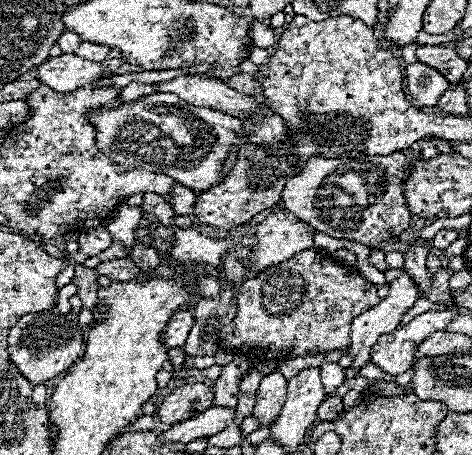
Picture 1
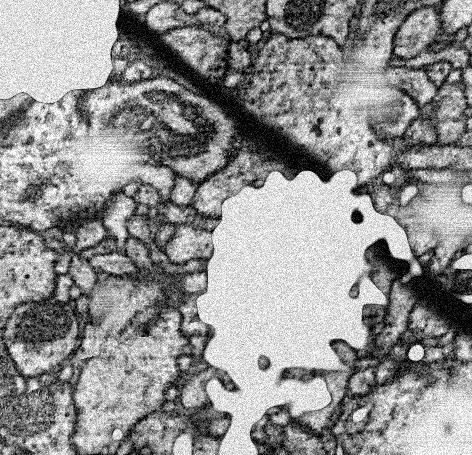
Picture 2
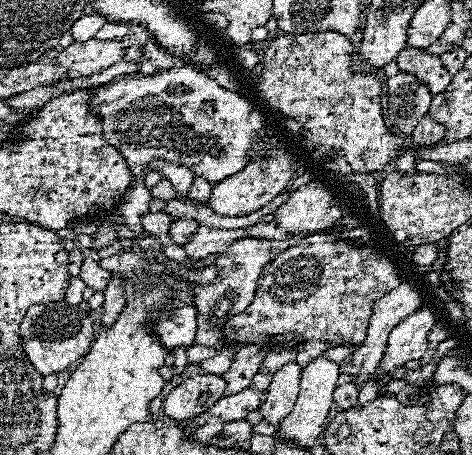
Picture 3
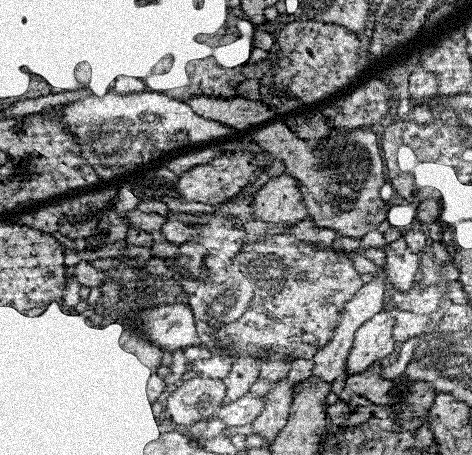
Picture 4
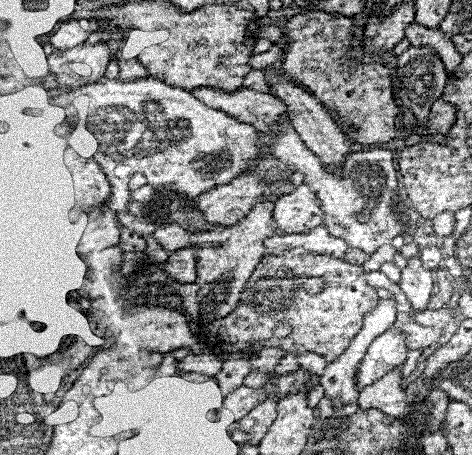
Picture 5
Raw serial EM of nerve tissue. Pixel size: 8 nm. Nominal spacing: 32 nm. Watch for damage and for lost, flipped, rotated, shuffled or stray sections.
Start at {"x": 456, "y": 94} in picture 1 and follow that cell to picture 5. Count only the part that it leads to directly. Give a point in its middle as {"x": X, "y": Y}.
{"x": 443, "y": 113}

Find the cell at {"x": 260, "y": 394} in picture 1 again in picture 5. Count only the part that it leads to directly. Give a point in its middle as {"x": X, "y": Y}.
{"x": 256, "y": 423}

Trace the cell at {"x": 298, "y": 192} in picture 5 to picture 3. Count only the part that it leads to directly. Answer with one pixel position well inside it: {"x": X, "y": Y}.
{"x": 308, "y": 211}

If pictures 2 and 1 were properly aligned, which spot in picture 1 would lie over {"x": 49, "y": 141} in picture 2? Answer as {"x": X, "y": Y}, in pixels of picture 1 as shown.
{"x": 55, "y": 148}

